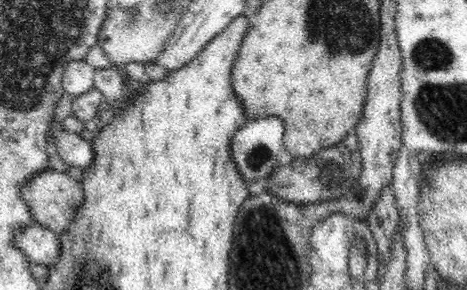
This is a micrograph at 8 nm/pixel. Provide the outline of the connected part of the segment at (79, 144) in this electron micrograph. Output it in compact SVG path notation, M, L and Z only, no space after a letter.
M64 129L56 131L53 137L48 138L48 146L53 147L66 165L75 166L82 171L94 162L94 147L92 138L80 134L69 134Z

